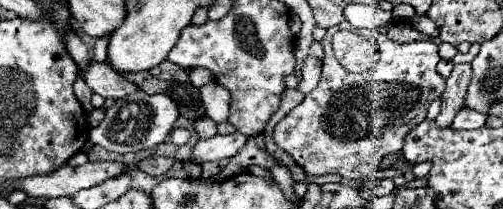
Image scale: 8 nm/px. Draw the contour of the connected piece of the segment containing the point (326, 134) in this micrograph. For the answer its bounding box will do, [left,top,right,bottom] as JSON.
[275,21,445,181]

